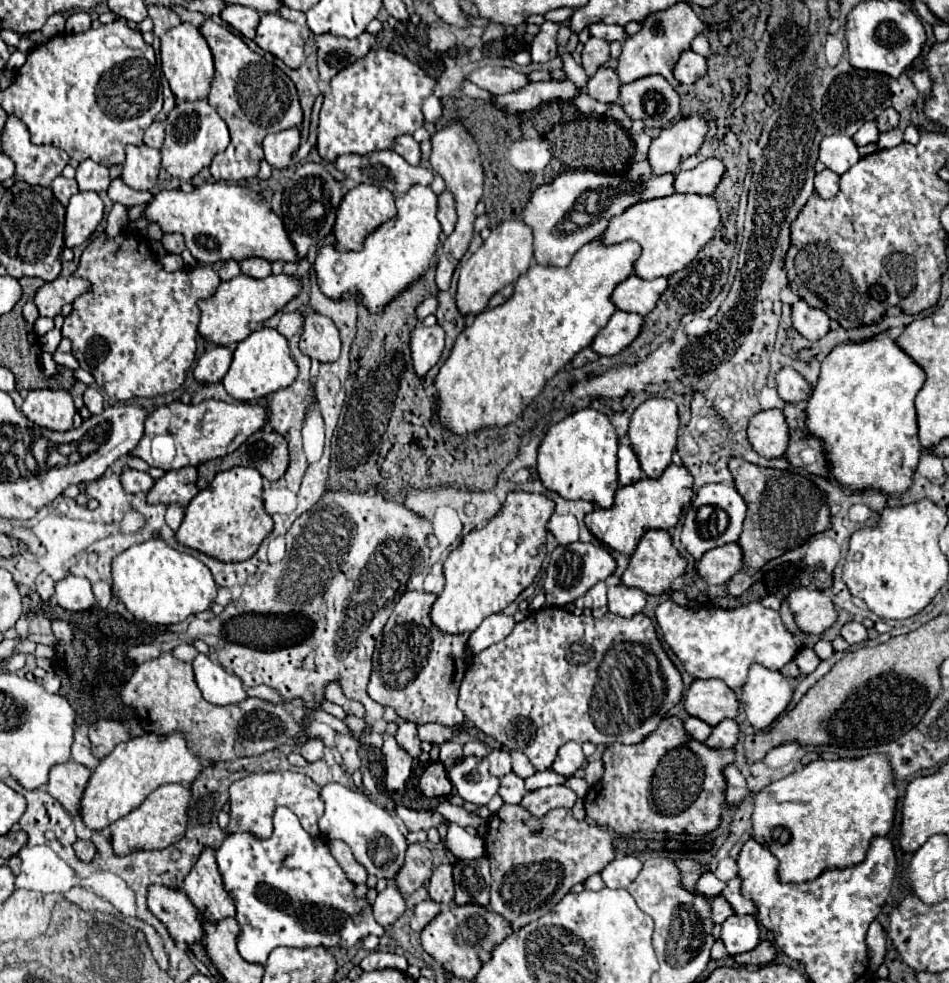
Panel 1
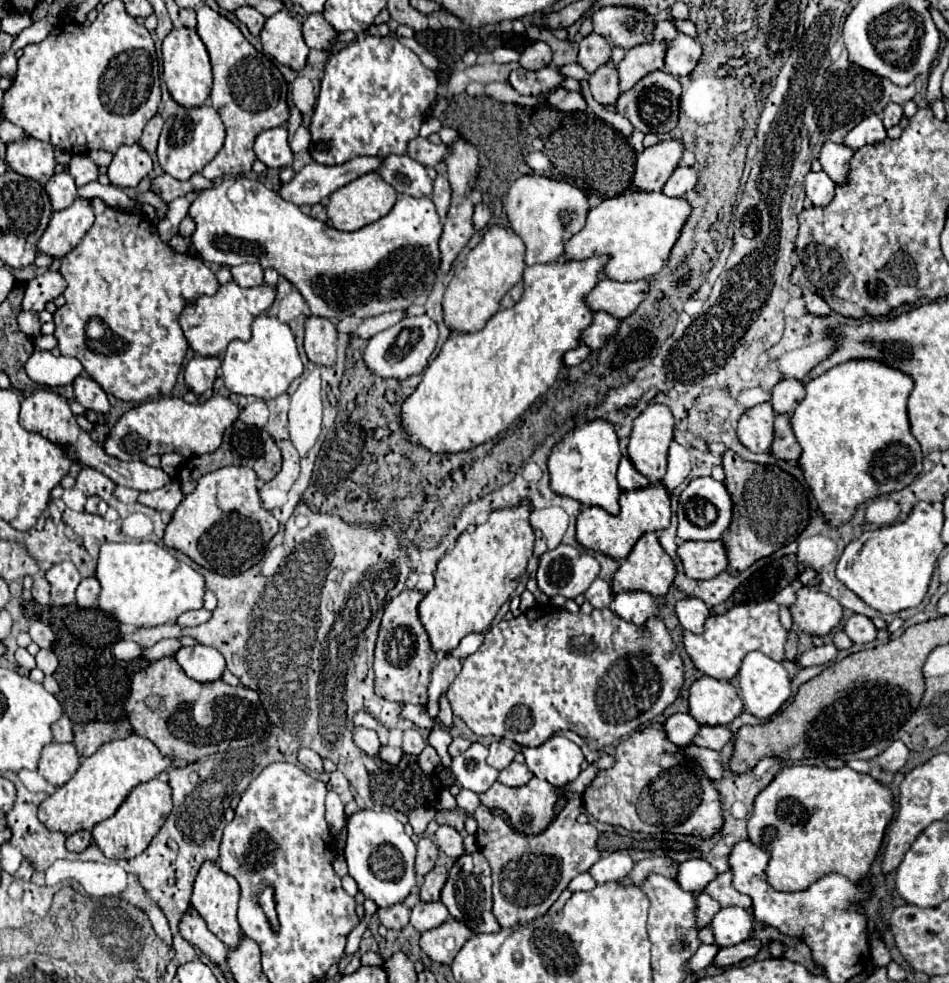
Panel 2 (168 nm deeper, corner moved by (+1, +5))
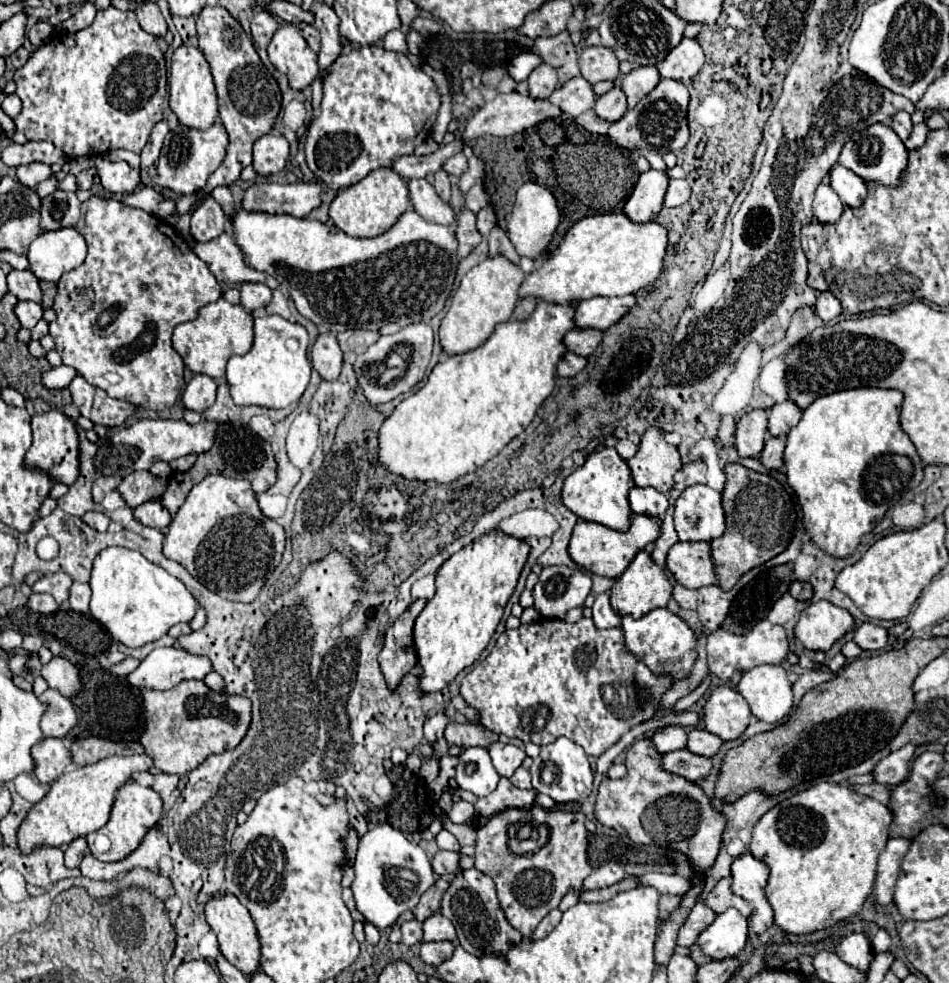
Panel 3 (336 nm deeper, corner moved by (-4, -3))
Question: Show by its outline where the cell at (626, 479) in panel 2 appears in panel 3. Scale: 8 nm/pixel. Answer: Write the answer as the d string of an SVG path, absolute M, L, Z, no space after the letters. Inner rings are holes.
M631 487L629 503L633 513L645 513L661 517L667 509L667 497L653 487Z

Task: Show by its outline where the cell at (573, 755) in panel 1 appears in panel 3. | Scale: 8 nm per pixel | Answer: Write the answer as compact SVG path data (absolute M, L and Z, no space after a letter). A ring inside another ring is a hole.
M559 737L555 743L541 747L541 755L533 759L533 765L529 771L533 777L533 789L549 795L557 803L581 801L591 793L591 787L593 787L593 773L591 773L589 757L581 749L581 745L573 743L567 737Z

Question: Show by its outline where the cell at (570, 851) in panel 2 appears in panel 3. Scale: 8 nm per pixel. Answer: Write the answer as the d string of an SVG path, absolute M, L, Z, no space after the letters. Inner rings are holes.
M515 809L509 813L497 813L483 827L479 827L475 843L475 867L495 881L497 897L509 925L515 927L523 937L531 937L539 921L549 911L559 907L563 895L581 889L585 877L589 877L593 871L587 861L589 833L585 829L585 815L581 811L551 811L549 843L533 855L515 855L507 845L507 823L513 819Z

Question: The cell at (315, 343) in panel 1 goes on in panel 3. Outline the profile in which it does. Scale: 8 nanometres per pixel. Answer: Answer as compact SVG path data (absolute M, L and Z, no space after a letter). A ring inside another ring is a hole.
M321 333L311 347L311 363L327 381L335 381L341 373L343 351L333 333Z

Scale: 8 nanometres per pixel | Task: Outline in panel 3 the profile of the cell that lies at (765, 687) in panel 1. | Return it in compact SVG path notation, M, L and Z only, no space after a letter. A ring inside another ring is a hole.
M757 665L743 673L737 691L747 699L751 713L765 723L781 723L793 709L793 691L781 665Z

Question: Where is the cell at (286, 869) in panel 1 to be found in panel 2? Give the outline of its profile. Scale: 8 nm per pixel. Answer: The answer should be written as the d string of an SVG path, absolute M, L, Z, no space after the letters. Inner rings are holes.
M266 889L266 891L262 891L262 895L260 895L260 907L264 909L264 913L266 913L268 921L272 923L272 927L274 927L274 929L278 929L278 925L276 925L276 911L274 911L274 901L272 901L272 889Z

